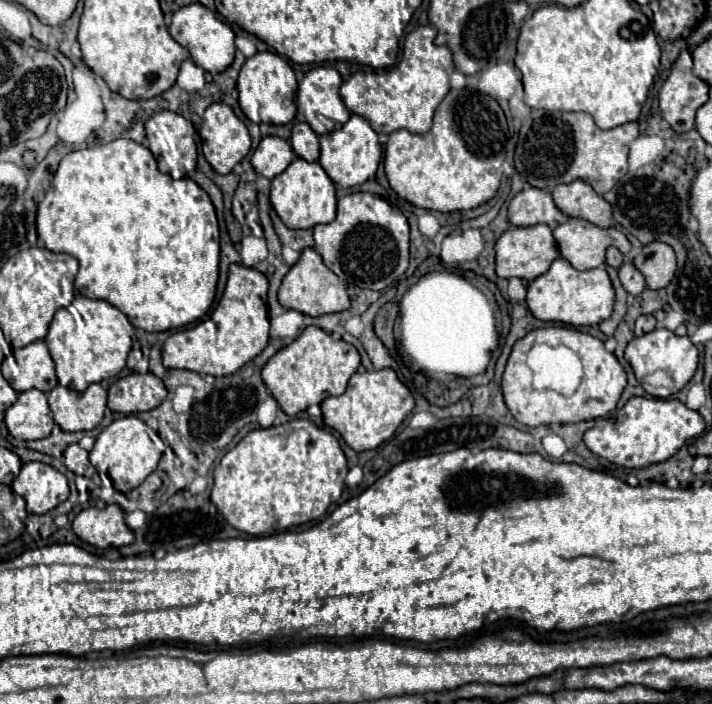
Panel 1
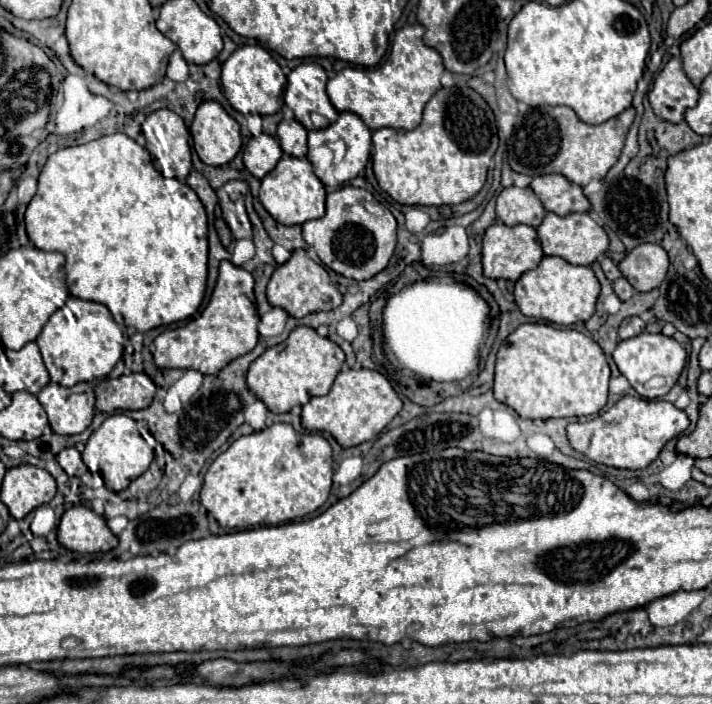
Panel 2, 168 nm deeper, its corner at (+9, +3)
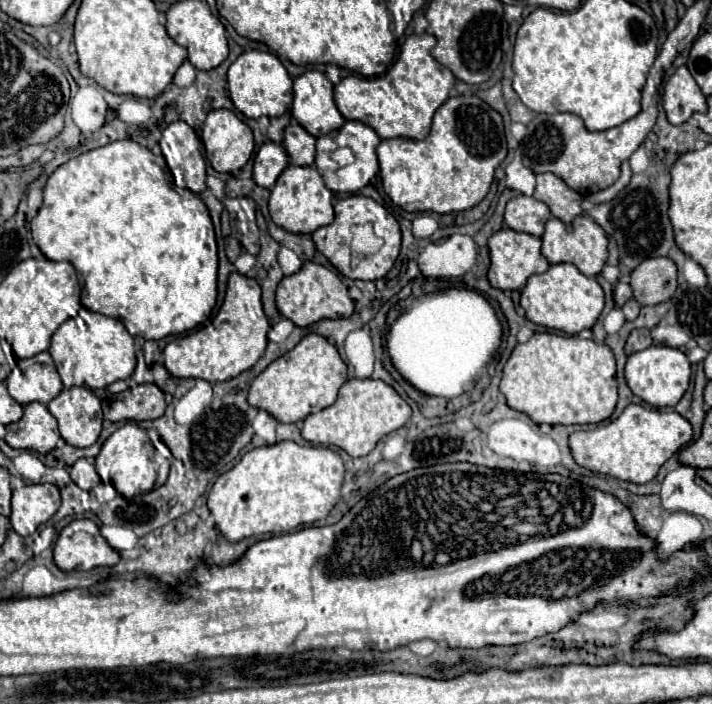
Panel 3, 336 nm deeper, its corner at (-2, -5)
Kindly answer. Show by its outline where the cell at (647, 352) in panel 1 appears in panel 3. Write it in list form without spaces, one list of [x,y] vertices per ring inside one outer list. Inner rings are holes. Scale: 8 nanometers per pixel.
[[[651,345],[643,351],[631,353],[625,363],[625,379],[631,391],[653,407],[673,407],[679,403],[691,381],[691,363],[679,349],[665,345]]]

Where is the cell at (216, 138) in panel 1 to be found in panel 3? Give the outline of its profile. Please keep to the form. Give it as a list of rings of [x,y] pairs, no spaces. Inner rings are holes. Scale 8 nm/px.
[[[213,109],[201,133],[205,157],[219,173],[239,171],[253,155],[253,133],[229,109]]]

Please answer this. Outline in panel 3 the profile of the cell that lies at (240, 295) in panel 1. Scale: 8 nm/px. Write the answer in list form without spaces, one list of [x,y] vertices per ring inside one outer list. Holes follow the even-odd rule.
[[[233,271],[229,275],[227,295],[219,313],[201,329],[167,343],[163,351],[165,367],[173,377],[199,377],[209,383],[233,379],[241,371],[251,369],[261,359],[267,347],[267,331],[269,321],[261,305],[261,287],[255,279]]]

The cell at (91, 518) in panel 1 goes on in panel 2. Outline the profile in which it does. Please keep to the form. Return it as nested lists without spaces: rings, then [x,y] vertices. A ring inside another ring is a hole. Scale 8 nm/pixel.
[[[70,507],[58,523],[58,543],[76,553],[100,553],[118,545],[118,539],[108,531],[104,517],[88,507]]]

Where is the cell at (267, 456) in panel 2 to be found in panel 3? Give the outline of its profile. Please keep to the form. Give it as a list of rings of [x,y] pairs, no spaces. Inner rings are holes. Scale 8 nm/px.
[[[279,441],[247,451],[233,469],[215,481],[207,505],[227,541],[241,541],[263,533],[289,533],[299,525],[329,515],[339,501],[343,473],[343,459],[333,449]]]

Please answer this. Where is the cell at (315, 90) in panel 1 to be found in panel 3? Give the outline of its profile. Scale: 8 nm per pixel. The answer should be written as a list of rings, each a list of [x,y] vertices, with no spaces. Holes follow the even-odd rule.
[[[317,69],[303,73],[293,83],[291,115],[315,138],[337,131],[345,123],[333,101],[333,83]]]

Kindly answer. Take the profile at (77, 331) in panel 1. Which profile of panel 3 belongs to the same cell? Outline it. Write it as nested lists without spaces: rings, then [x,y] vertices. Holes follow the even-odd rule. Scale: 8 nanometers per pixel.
[[[93,313],[89,317],[83,315],[67,319],[53,335],[49,353],[57,365],[61,381],[65,389],[69,387],[87,387],[101,389],[111,385],[117,379],[131,377],[135,369],[135,345],[129,331],[123,327],[119,319]]]

